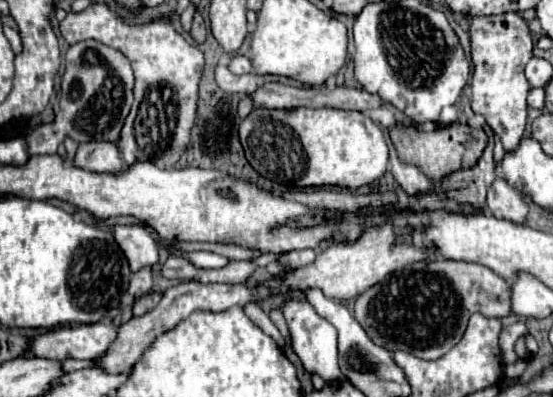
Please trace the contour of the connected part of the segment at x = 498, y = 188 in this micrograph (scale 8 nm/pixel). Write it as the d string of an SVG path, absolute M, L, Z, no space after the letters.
M500 177L488 187L486 207L496 219L506 219L516 225L520 225L528 213L524 195L516 191L506 179L500 179Z

